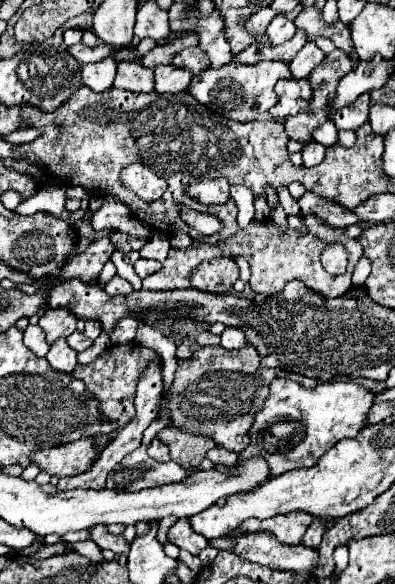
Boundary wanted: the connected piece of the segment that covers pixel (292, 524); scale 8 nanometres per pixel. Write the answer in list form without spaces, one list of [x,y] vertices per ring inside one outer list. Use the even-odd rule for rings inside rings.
[[[288,512],[288,514],[280,514],[268,520],[256,520],[250,518],[246,520],[236,532],[232,532],[230,536],[240,536],[242,532],[272,532],[282,544],[288,546],[296,546],[302,542],[302,536],[306,532],[306,528],[312,524],[312,516],[308,516],[308,512]]]

